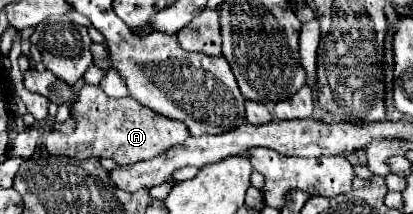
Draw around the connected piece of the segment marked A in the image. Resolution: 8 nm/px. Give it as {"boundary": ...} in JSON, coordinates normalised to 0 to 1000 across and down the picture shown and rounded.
{"boundary":[[[215,393],[196,411],[191,458],[172,505],[172,533],[186,561],[177,626],[148,636],[148,626],[119,617],[109,636],[109,692],[128,729],[167,729],[186,748],[259,729],[259,738],[274,738],[283,766],[322,766],[337,748],[375,738],[380,720],[395,720],[414,682],[448,664],[458,636],[458,607],[453,589],[443,589],[443,570],[400,551],[341,495],[317,449],[259,458],[259,439],[240,421],[240,402],[215,402]]]}

